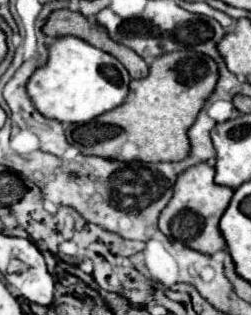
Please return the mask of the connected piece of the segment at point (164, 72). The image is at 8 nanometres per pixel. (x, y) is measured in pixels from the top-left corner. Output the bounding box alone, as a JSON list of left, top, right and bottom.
[65,50,219,162]

